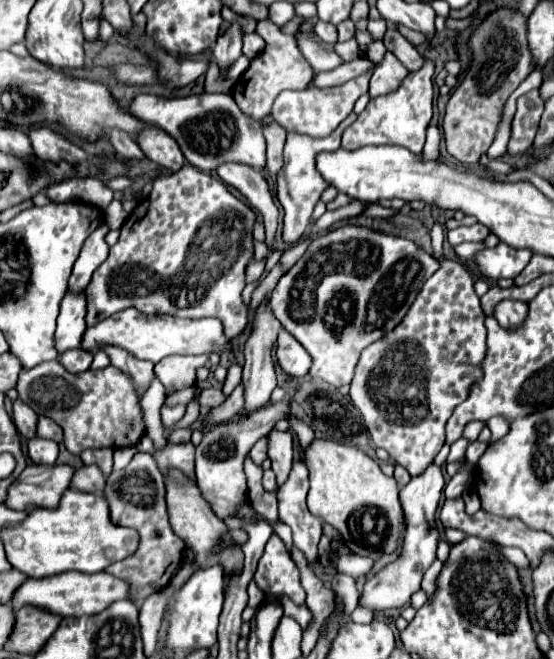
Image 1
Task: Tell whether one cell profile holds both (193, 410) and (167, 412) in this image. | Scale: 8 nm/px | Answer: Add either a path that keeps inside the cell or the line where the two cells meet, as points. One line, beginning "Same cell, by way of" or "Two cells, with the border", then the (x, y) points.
Two cells, with the border (172, 430), (172, 428), (176, 425), (176, 422), (179, 422), (183, 418), (183, 415), (185, 415), (188, 404)

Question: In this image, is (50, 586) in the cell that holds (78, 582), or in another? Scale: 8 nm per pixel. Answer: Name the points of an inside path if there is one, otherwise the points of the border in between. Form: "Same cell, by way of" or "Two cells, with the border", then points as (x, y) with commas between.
Same cell, by way of (64, 584)

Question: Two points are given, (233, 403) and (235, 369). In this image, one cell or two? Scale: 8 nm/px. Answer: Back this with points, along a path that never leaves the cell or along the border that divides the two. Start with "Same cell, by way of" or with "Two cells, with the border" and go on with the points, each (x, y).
Two cells, with the border (226, 397), (229, 397), (229, 395), (233, 393), (237, 385), (242, 384)

